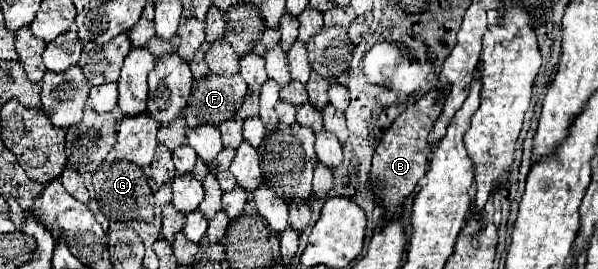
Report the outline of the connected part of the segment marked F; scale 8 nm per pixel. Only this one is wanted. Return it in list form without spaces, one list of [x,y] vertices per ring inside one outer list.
[[[208,75],[196,81],[188,105],[184,109],[188,129],[200,125],[218,127],[220,123],[230,121],[242,107],[244,97],[246,97],[246,81],[240,75],[234,75],[230,79]]]

